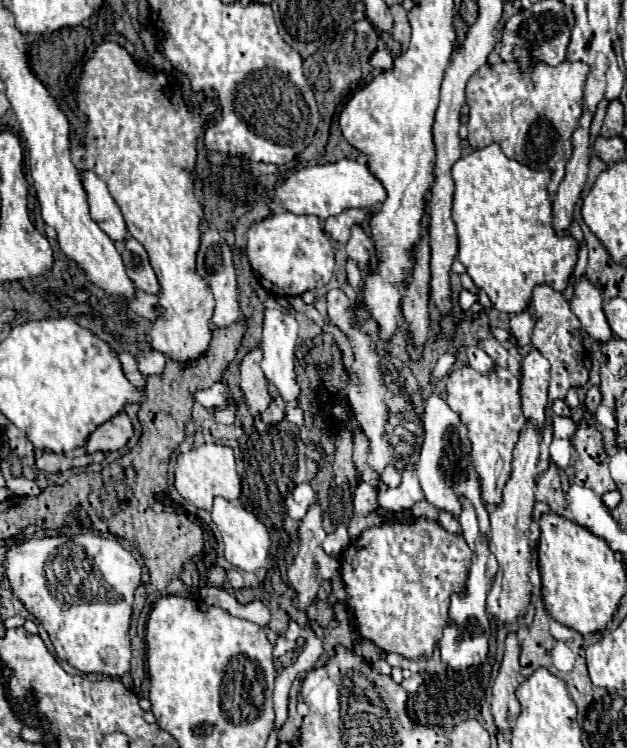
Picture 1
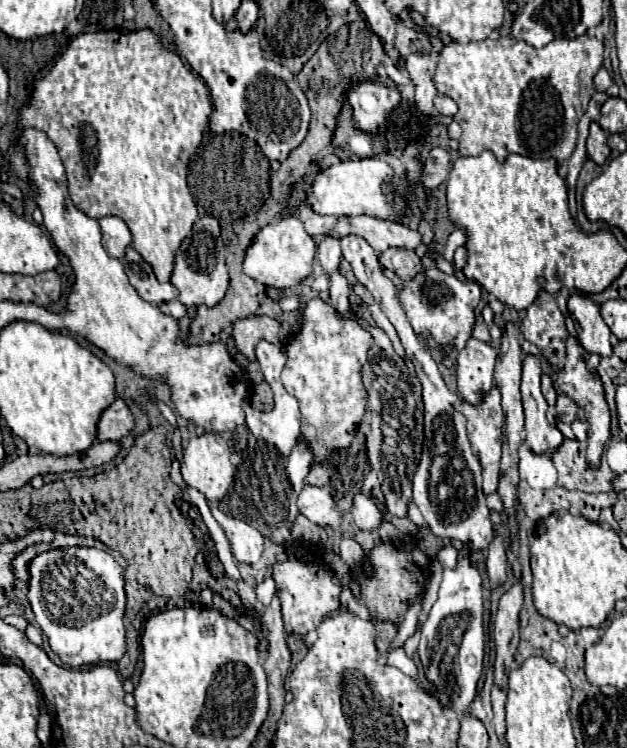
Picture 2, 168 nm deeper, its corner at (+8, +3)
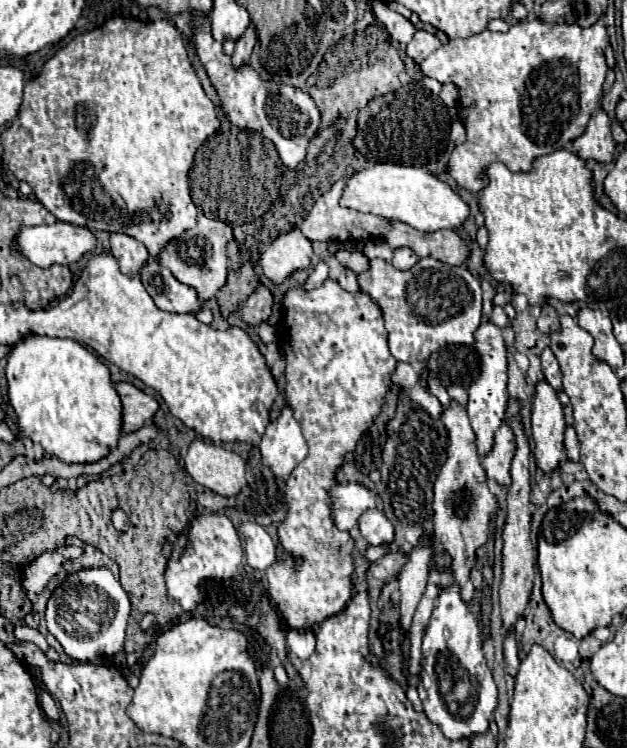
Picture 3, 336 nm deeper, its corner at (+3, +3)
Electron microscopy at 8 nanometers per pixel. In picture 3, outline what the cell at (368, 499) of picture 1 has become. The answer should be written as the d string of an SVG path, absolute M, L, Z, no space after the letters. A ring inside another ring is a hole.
M368 509L360 517L358 525L370 545L386 545L394 541L394 525L388 521L388 517L384 517L384 511L380 509Z

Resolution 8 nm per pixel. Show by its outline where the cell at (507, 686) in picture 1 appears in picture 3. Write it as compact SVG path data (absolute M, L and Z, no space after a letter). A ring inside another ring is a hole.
M510 397L508 401L508 421L514 429L516 437L516 455L512 459L510 475L512 475L512 485L508 489L508 519L504 527L504 561L502 561L502 585L500 585L500 607L502 607L502 631L508 633L516 621L524 615L524 609L530 601L532 593L532 583L534 583L534 547L530 543L530 473L528 473L528 459L530 459L530 447L528 447L528 437L522 427L522 405L516 397Z

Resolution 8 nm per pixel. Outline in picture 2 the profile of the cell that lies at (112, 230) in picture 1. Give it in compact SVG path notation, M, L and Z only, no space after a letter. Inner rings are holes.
M103 217L99 219L101 235L103 235L103 247L107 253L115 259L123 259L125 251L131 247L133 235L127 229L127 225L119 217Z

